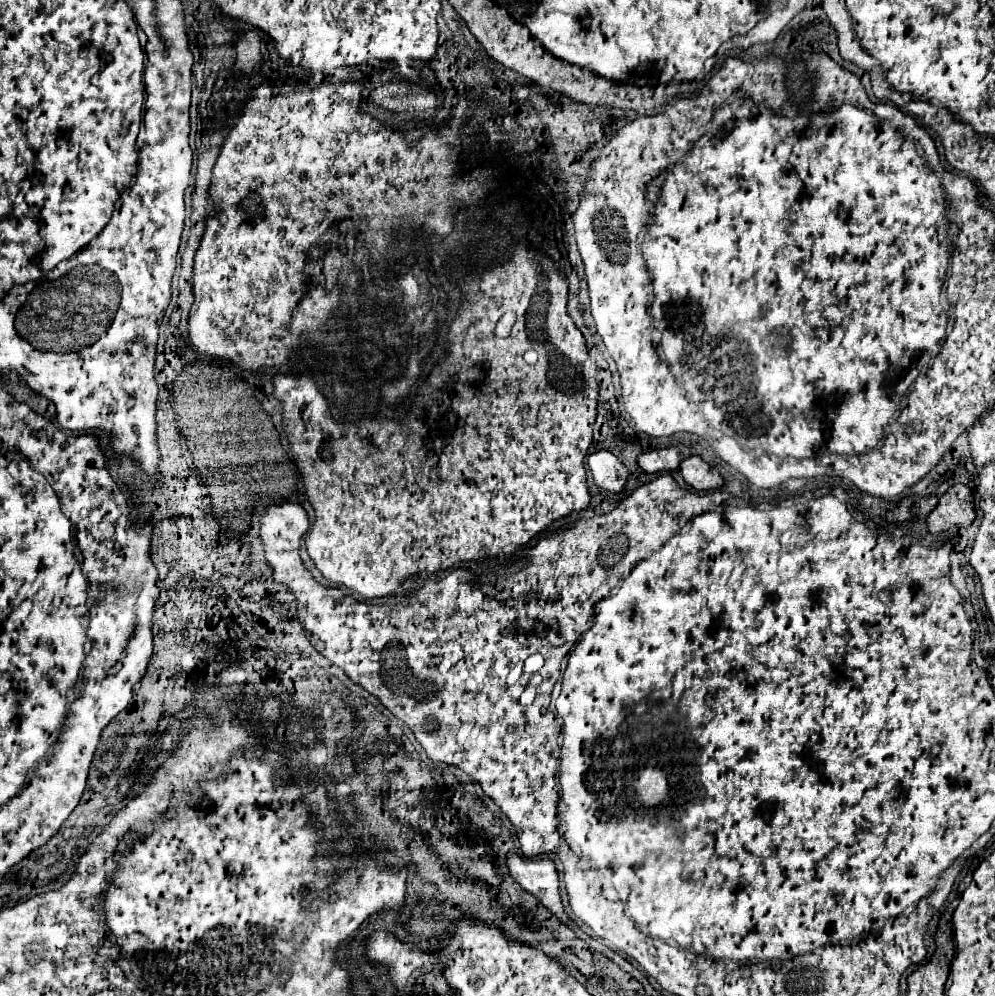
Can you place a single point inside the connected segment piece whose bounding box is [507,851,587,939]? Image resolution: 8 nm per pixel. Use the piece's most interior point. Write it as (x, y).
(537, 876)

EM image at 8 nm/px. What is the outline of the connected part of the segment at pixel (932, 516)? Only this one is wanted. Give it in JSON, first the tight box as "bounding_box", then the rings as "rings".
{"bounding_box":[927,485,975,535],"rings":[[[953,485],[941,499],[939,505],[927,515],[929,533],[937,535],[953,525],[969,527],[975,521],[975,507],[971,491],[965,485]]]}

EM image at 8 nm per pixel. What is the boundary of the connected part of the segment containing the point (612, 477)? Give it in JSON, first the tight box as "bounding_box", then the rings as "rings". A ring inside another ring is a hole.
{"bounding_box":[587,451,627,491],"rings":[[[609,451],[591,453],[587,463],[589,463],[589,469],[595,477],[595,483],[601,489],[607,489],[607,491],[621,491],[623,489],[623,485],[627,481],[627,469],[613,453],[609,453]]]}

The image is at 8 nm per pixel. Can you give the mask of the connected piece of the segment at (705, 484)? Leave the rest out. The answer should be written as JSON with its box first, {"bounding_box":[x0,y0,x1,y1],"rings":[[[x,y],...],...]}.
{"bounding_box":[681,455,723,491],"rings":[[[693,455],[681,463],[681,475],[687,485],[697,491],[719,489],[723,485],[723,477],[711,465],[707,465],[699,455]]]}

